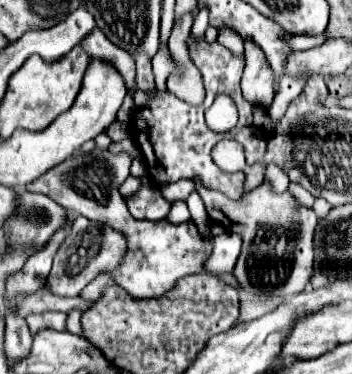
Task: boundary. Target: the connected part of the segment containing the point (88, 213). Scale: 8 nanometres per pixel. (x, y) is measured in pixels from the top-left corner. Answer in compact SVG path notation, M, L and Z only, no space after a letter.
M91 150L89 154L75 154L63 164L57 164L47 174L29 184L31 192L39 192L61 204L65 210L81 214L89 220L99 220L113 230L121 232L127 240L127 252L121 264L113 272L105 272L111 276L121 288L129 290L133 298L155 298L163 296L173 284L189 274L201 272L205 258L211 254L211 244L203 242L199 230L193 222L185 224L169 224L169 222L139 222L135 220L123 196L119 194L119 186L129 176L131 158L127 154L111 154L109 150Z

